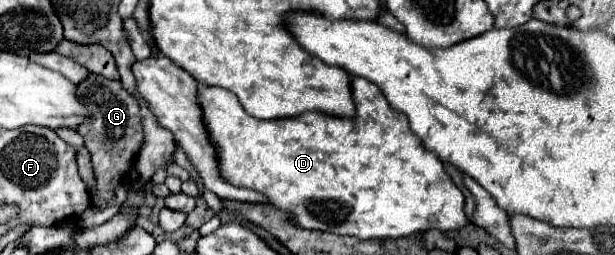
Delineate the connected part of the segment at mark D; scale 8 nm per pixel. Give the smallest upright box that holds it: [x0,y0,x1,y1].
[200,77,468,239]

